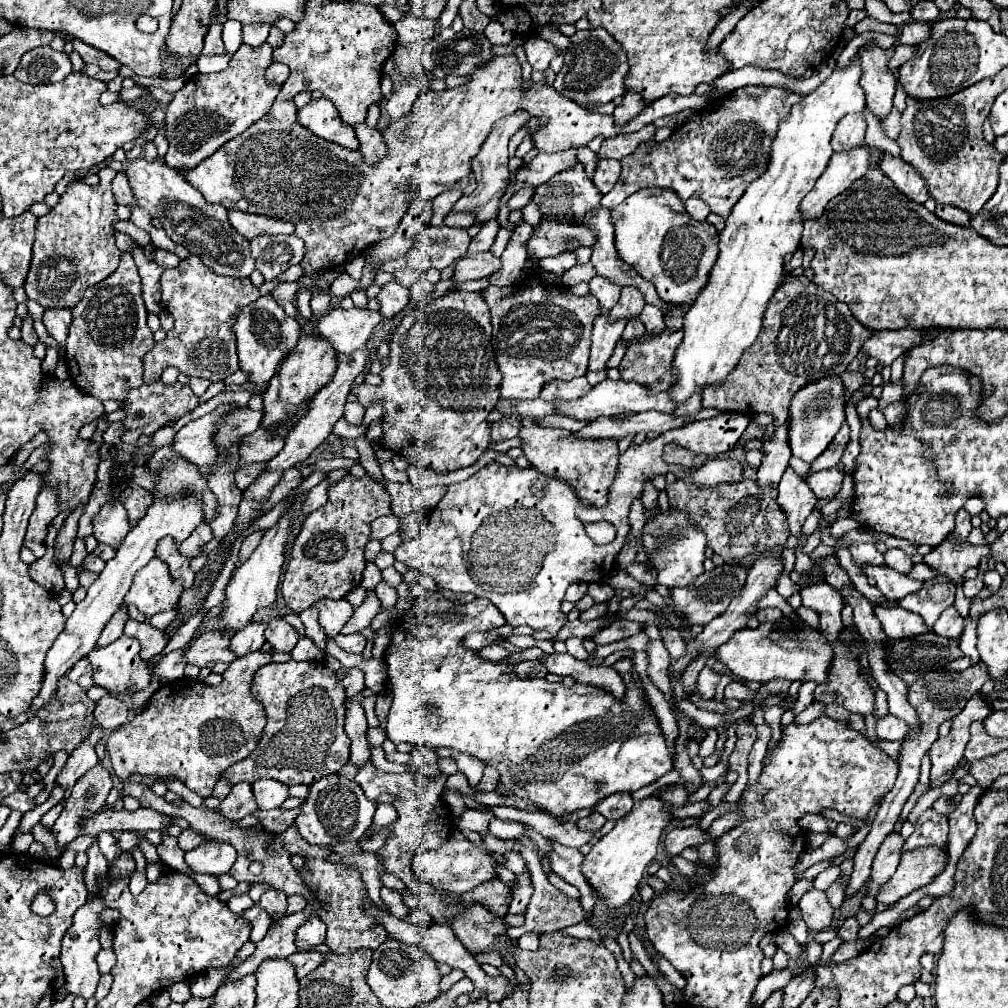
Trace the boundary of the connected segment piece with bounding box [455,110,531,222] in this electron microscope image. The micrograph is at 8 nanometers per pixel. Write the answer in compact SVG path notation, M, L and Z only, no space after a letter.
M517 110L509 116L503 116L501 120L497 120L493 124L493 130L491 134L487 136L487 140L483 142L479 154L471 160L471 168L475 172L475 180L477 180L477 188L473 194L469 196L461 196L459 202L455 204L455 208L459 210L475 210L477 212L477 222L487 222L487 220L493 220L497 218L497 210L499 210L499 200L501 200L501 194L503 194L503 184L509 176L509 170L507 170L507 144L511 140L511 136L523 128L527 124L527 120L531 118L529 112L525 110Z

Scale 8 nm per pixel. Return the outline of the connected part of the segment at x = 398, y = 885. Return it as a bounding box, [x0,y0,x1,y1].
[381,872,409,892]

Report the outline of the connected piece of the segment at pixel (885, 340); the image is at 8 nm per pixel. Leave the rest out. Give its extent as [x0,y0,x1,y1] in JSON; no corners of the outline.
[863,328,925,366]

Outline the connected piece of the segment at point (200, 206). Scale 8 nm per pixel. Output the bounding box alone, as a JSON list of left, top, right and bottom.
[127,158,255,278]

